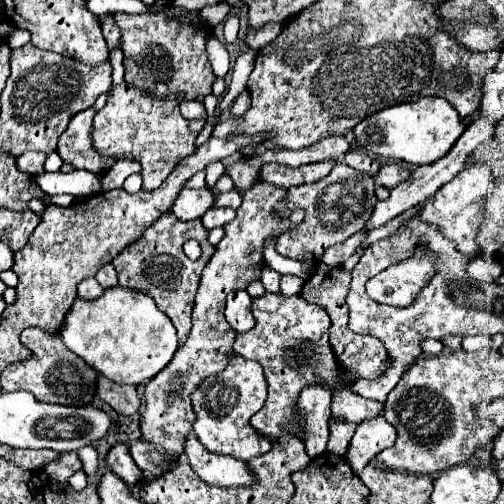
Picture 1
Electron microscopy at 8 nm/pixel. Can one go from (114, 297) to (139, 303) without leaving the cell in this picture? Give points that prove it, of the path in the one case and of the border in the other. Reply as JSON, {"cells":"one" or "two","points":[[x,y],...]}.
{"cells":"one","points":[[128,299]]}

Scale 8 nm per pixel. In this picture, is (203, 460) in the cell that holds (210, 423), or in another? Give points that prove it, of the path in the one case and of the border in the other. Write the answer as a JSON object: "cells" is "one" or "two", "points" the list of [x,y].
{"cells":"two","points":[[193,432],[208,451],[249,462]]}

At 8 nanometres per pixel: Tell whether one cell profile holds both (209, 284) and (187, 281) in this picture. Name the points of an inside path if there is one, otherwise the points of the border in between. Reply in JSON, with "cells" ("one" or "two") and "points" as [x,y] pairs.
{"cells":"two","points":[[182,345],[188,340],[192,328],[191,314],[201,274],[204,267],[208,265],[210,259],[214,256],[215,246]]}

